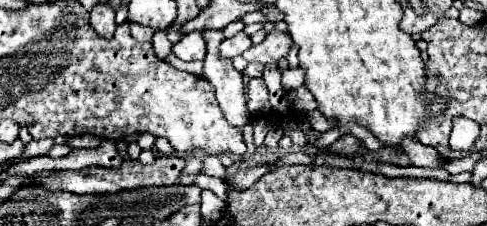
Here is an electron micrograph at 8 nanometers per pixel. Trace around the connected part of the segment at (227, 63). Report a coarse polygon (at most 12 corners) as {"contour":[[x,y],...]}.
{"contour":[[205,30],[203,78],[215,86],[231,126],[249,120],[245,84],[231,60],[219,56],[223,32]]}

